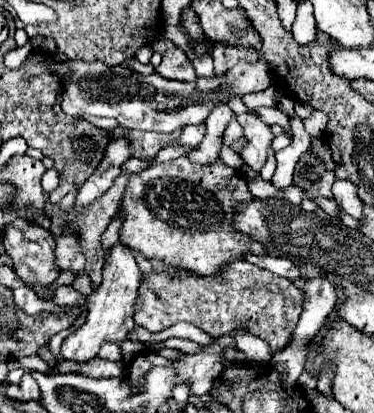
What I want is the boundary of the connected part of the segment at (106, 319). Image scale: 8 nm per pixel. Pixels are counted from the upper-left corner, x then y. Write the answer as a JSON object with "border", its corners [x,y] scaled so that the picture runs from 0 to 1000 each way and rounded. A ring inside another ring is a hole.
{"border":[[[307,588],[297,603],[297,622],[275,646],[275,685],[259,705],[249,705],[233,719],[233,777],[195,806],[184,811],[168,835],[163,835],[163,864],[174,874],[206,874],[227,879],[259,864],[265,840],[275,831],[313,831],[318,821],[340,821],[340,806],[356,797],[356,734],[366,724],[366,700],[377,680],[377,651],[350,613],[345,598]]]}

